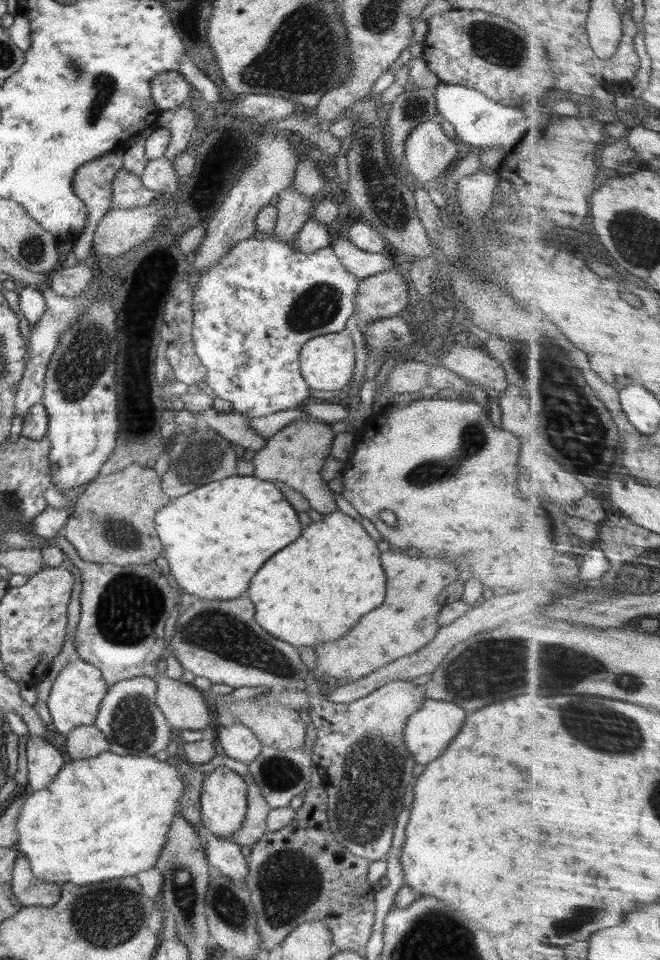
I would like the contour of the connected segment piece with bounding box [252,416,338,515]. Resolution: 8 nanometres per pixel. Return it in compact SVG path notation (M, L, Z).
M309 416L300 421L294 421L284 426L280 432L266 439L266 444L256 451L253 476L271 483L286 483L286 485L301 492L310 502L312 509L320 514L326 514L338 509L334 493L328 483L320 476L320 467L332 450L334 430L330 424Z

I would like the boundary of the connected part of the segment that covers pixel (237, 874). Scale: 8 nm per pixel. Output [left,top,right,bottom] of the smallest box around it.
[205,835,248,886]

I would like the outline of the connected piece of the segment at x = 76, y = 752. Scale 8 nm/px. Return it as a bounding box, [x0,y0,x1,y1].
[66,725,110,760]

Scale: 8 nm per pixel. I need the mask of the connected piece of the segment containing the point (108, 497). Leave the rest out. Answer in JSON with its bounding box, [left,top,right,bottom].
[62,463,171,564]

